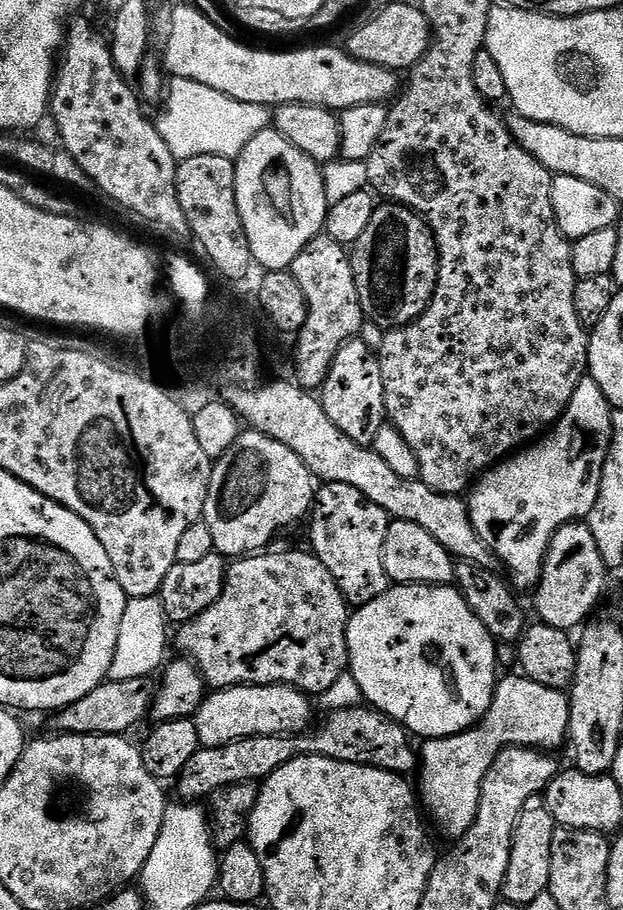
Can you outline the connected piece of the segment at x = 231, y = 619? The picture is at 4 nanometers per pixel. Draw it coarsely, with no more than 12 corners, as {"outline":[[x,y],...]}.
{"outline":[[311,551],[249,554],[174,644],[209,689],[330,690],[348,617]]}

